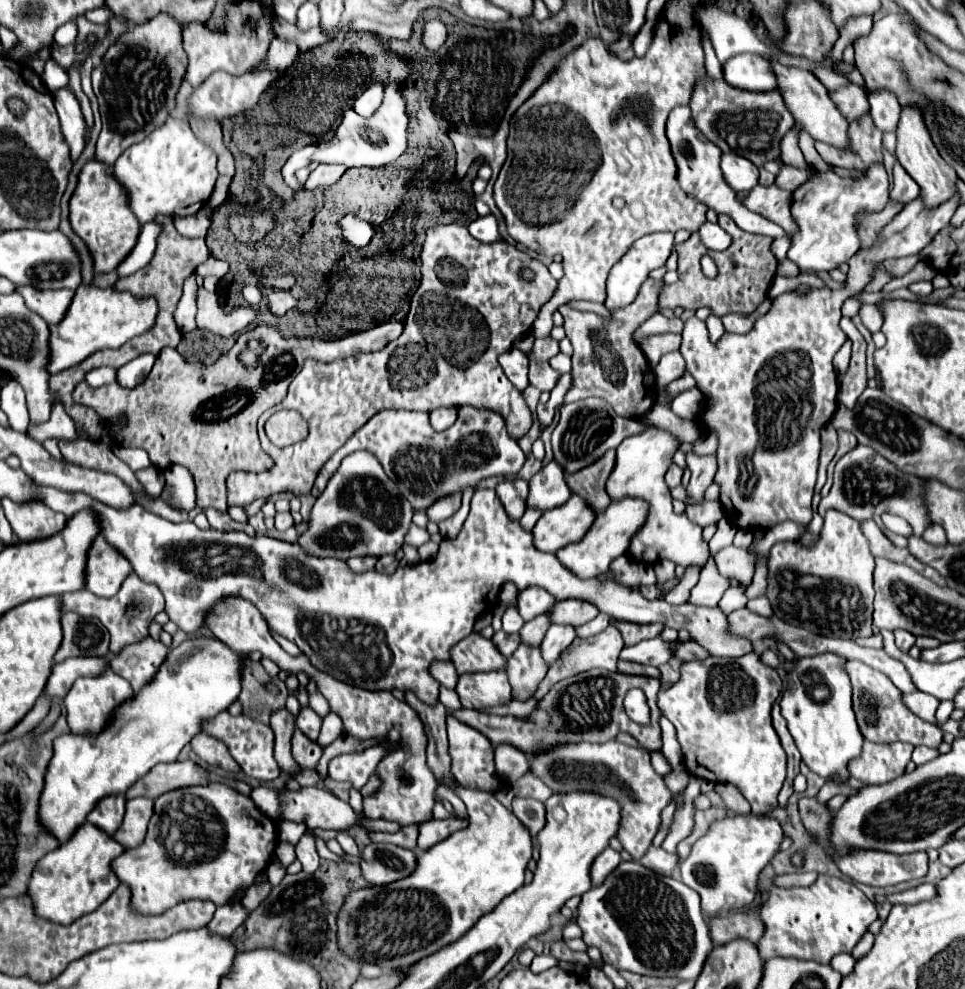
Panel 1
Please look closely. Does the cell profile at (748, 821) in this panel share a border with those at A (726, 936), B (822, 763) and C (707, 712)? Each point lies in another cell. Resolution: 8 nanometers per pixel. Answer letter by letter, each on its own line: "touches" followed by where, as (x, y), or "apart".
A: touches (727, 911)
B: apart
C: touches (759, 813)

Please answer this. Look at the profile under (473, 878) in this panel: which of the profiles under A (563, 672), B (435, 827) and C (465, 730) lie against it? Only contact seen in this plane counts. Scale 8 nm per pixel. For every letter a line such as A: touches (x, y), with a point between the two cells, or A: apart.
A: apart
B: touches (445, 838)
C: touches (475, 789)

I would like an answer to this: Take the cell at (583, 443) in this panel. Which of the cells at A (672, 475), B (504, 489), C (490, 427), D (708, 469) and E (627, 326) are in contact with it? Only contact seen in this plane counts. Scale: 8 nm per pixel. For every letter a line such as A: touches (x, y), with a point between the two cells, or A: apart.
A: apart
B: apart
C: apart
D: apart
E: touches (607, 402)

